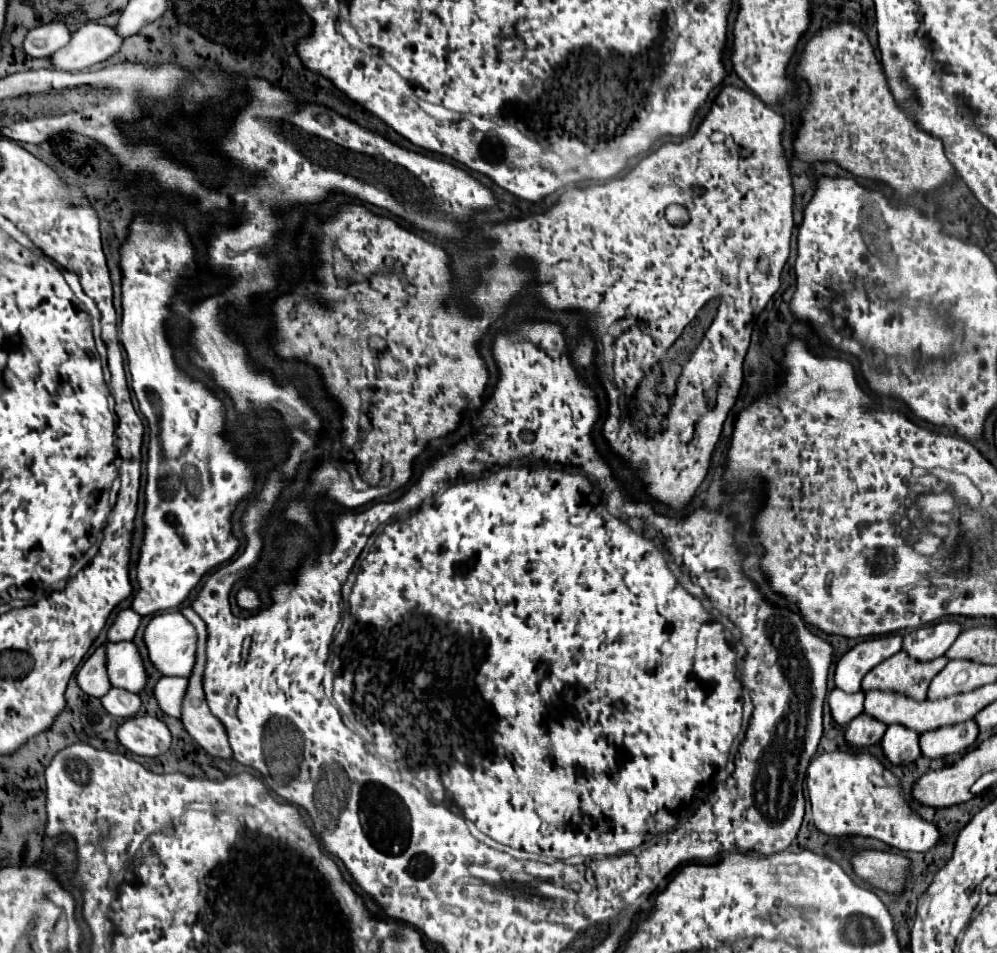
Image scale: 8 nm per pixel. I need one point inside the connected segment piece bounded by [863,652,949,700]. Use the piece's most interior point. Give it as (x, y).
(901, 674)

